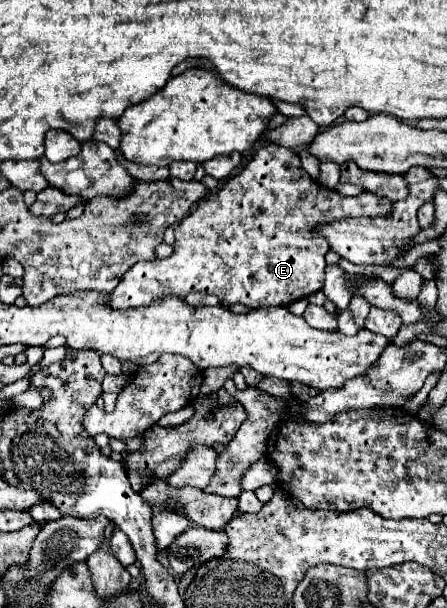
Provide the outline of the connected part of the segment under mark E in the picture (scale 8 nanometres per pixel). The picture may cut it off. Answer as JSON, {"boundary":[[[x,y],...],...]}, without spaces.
{"boundary":[[[274,144],[260,146],[240,174],[230,176],[220,184],[224,186],[216,188],[204,200],[200,200],[198,206],[174,228],[176,244],[172,256],[132,266],[124,274],[124,280],[120,280],[120,284],[114,288],[114,292],[110,292],[110,306],[136,308],[146,306],[166,294],[178,294],[184,298],[192,290],[216,294],[220,298],[220,304],[224,306],[288,306],[290,302],[306,298],[322,290],[324,286],[324,256],[330,250],[330,244],[316,232],[316,226],[344,218],[390,216],[392,212],[392,202],[372,192],[362,192],[360,196],[346,198],[336,190],[320,186],[302,168],[298,152]]]}

